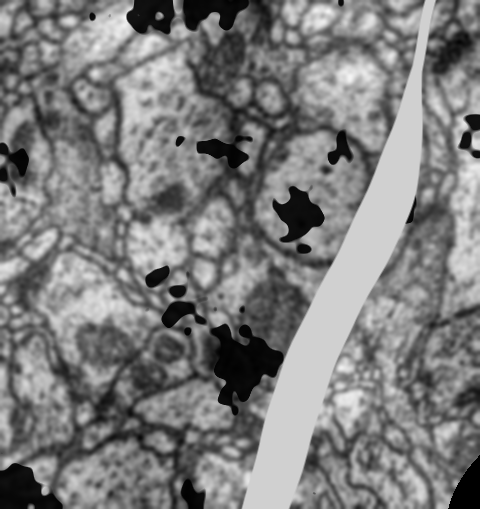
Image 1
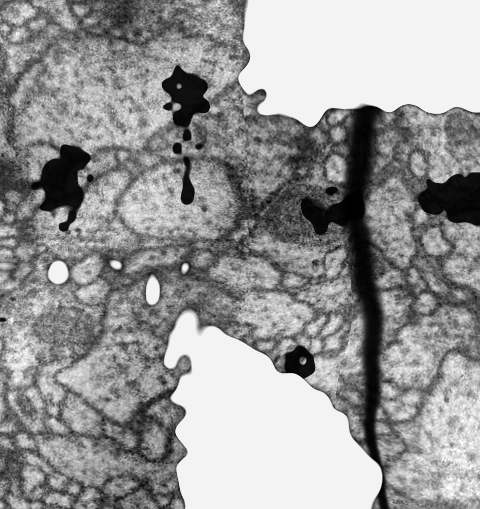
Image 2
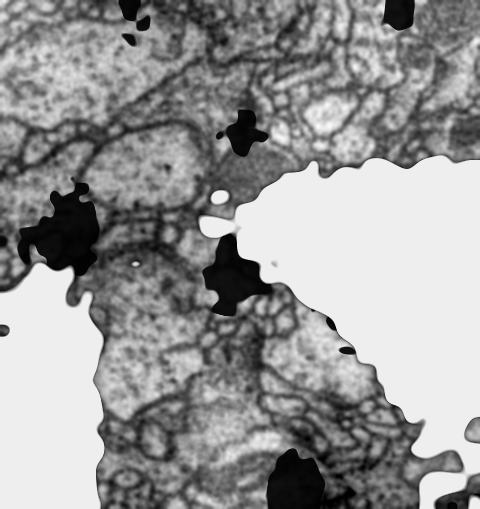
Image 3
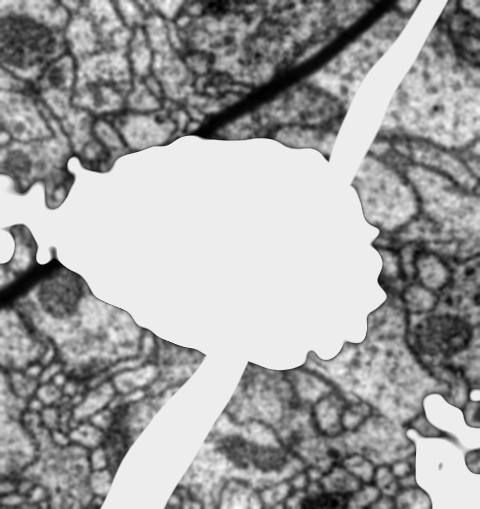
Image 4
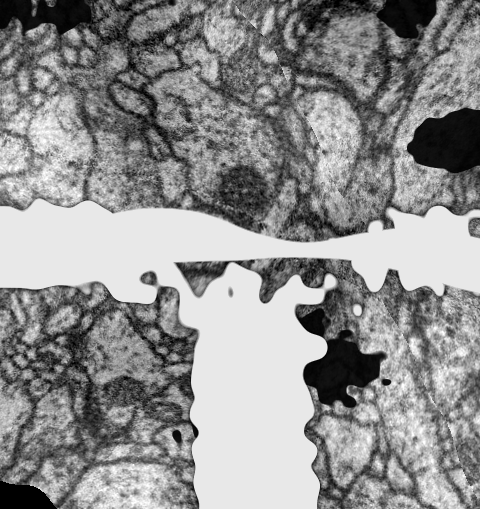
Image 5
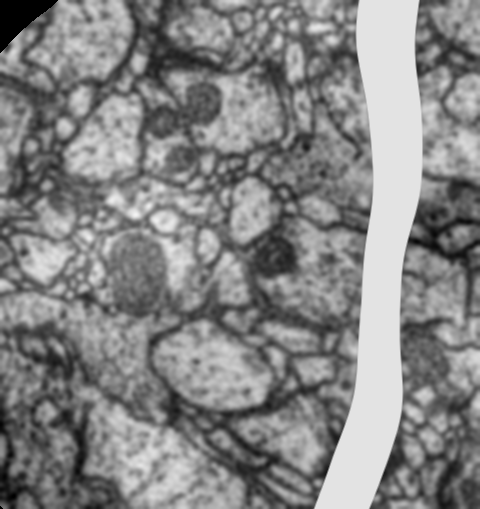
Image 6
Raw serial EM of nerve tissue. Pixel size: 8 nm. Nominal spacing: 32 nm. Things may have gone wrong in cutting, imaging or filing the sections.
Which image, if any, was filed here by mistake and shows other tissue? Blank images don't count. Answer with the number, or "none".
none

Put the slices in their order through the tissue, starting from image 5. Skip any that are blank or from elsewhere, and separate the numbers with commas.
5, 6, 1, 4, 2, 3

